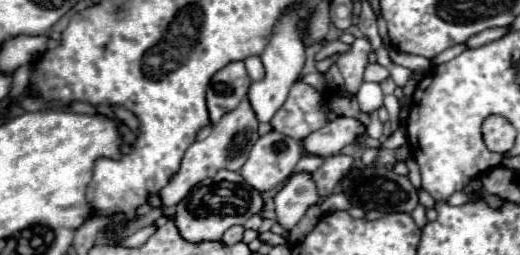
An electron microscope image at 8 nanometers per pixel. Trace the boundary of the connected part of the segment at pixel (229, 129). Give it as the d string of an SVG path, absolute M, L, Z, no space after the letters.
M244 98L234 110L226 112L224 118L212 126L212 132L206 140L202 142L194 142L182 160L182 166L178 170L178 174L168 182L168 186L164 186L160 190L160 198L164 208L178 204L190 190L192 186L196 186L198 182L202 182L204 178L212 178L212 174L216 174L218 170L240 170L244 166L244 162L248 160L248 154L252 150L252 146L256 144L256 140L260 138L258 134L258 118L248 102L248 98Z

